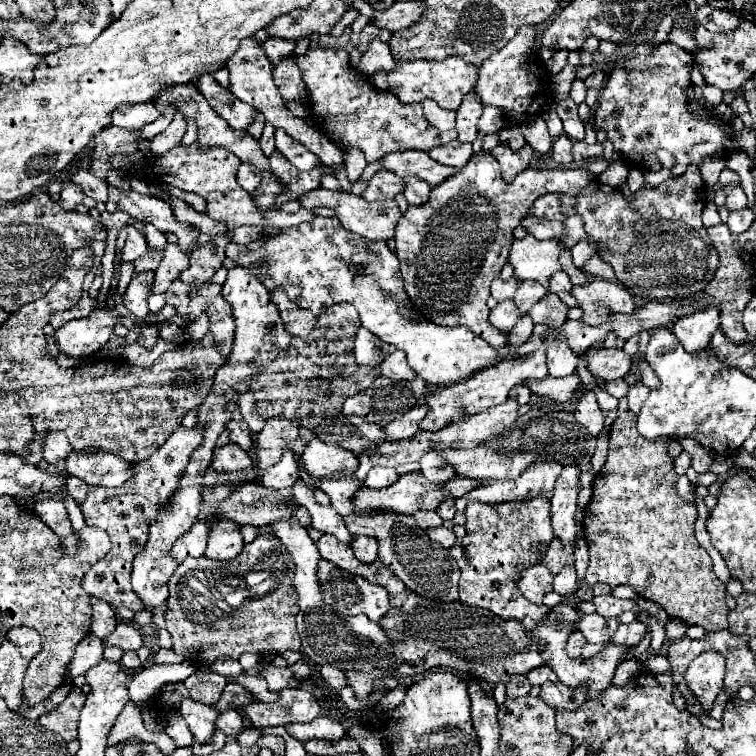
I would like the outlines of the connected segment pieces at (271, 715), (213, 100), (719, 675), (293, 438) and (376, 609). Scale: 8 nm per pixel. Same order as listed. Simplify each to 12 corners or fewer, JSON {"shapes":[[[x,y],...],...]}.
{"shapes":[[[305,689],[237,707],[255,727],[309,723],[321,705]],[[211,73],[201,93],[233,129],[245,131],[257,109],[223,89]],[[701,653],[685,681],[703,709],[723,691],[725,661]],[[267,419],[255,439],[253,459],[265,469],[283,447],[303,453],[299,421]],[[319,559],[319,587],[341,615],[379,621],[385,587]]]}

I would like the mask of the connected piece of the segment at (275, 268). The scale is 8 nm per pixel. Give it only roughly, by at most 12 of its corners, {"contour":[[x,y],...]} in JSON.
{"contour":[[315,217],[243,253],[297,307],[355,305],[433,385],[499,363],[467,327],[423,317],[385,241]]}

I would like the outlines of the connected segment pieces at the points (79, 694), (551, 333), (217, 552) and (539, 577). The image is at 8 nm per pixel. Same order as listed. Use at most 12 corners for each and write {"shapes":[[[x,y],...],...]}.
{"shapes":[[[73,687],[61,705],[39,717],[65,741],[77,739],[83,691]],[[547,327],[543,343],[551,377],[567,377],[577,369],[577,355],[561,327]],[[219,517],[205,555],[231,561],[243,549],[241,529]],[[537,563],[519,571],[517,589],[535,603],[551,591],[553,573]]]}

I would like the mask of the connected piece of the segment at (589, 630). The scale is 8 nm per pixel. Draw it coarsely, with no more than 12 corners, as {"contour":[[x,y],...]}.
{"contour":[[583,615],[577,629],[589,643],[607,643],[619,627],[617,617]]}

